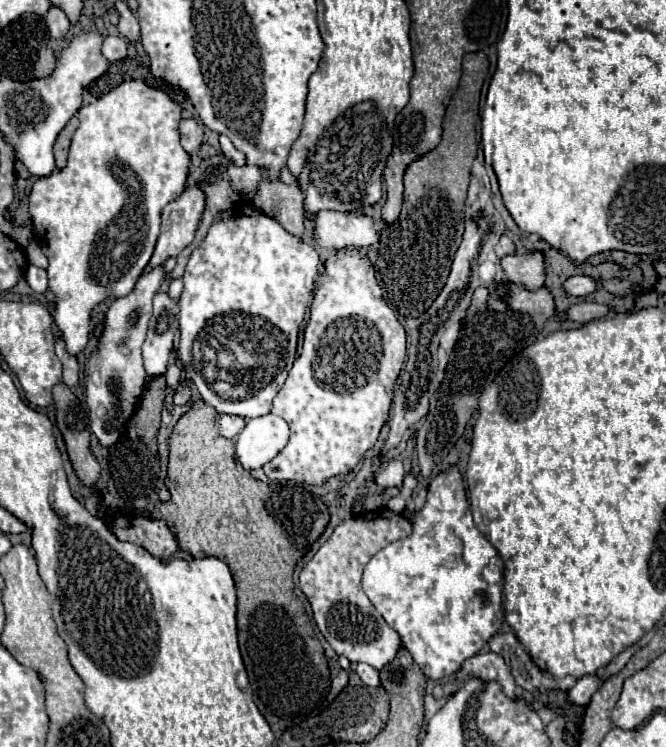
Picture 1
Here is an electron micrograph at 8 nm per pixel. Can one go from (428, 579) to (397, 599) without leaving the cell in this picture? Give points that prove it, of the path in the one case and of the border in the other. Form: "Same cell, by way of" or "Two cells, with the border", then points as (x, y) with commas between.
Same cell, by way of (410, 592)

